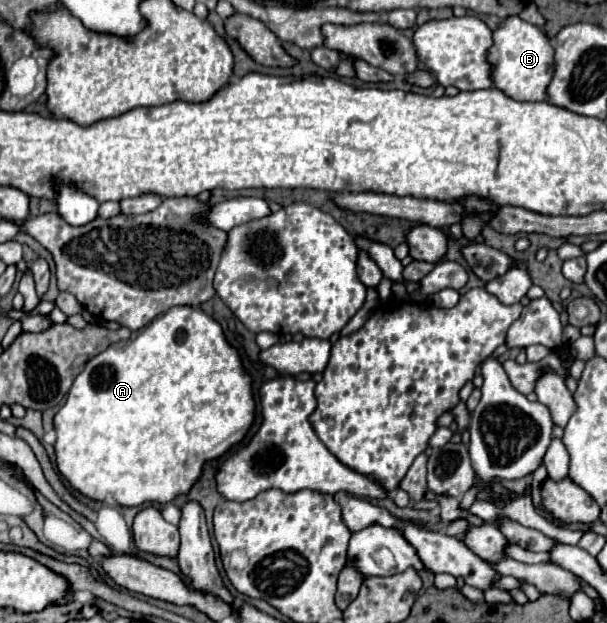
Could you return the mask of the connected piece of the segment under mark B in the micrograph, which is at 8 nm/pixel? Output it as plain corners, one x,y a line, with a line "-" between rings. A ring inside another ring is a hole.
509,16
493,32
493,48
487,54
493,64
493,86
511,96
513,100
543,102
547,100
547,88
555,74
555,52
549,38
533,24
521,20
519,16

